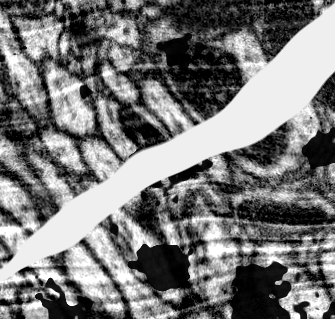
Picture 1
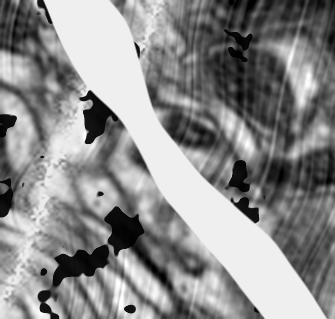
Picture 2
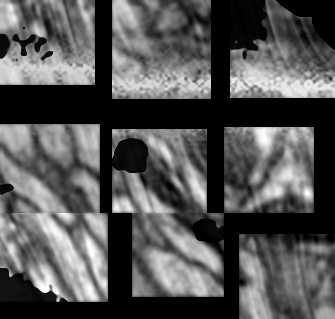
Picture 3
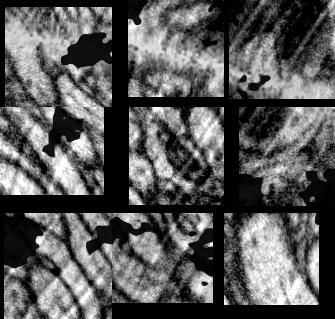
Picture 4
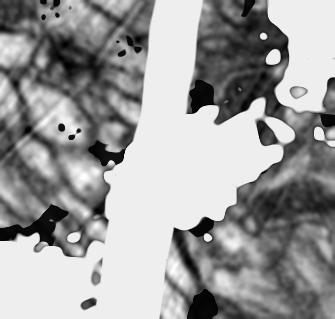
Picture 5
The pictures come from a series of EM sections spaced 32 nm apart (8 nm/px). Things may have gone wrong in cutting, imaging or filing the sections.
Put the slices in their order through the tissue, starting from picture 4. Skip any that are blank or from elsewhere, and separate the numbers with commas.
4, 1, 5, 2, 3

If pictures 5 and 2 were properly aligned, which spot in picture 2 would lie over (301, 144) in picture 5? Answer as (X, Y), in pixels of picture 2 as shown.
(314, 115)

